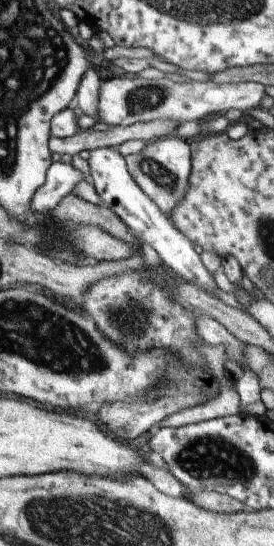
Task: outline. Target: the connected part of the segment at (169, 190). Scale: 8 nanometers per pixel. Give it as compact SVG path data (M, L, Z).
M177 136L159 138L154 142L145 143L141 151L129 154L125 158L128 172L139 189L158 205L163 215L171 219L176 204L184 198L188 190L192 168L190 141Z

